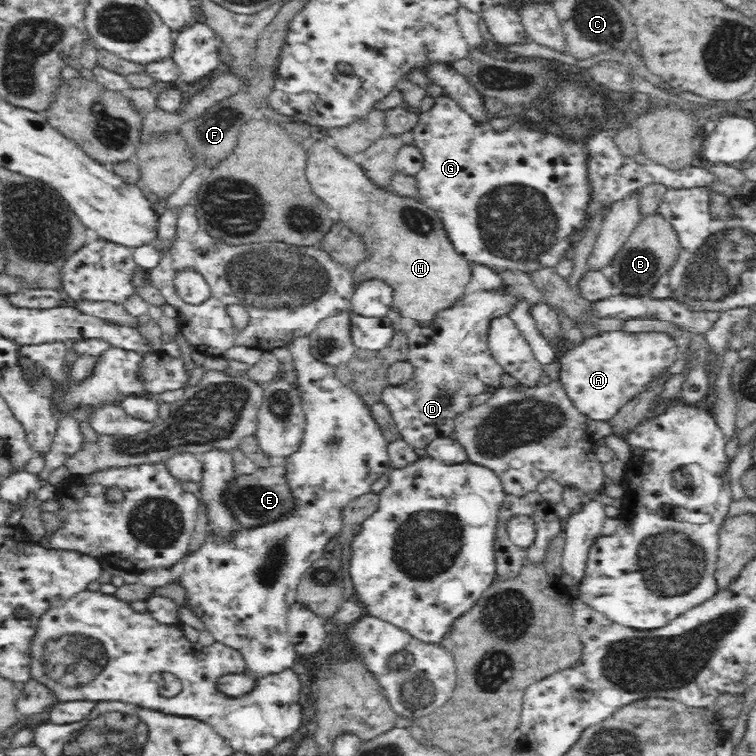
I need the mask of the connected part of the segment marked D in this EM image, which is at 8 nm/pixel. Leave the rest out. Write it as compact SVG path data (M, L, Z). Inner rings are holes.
M477 290L464 294L454 304L436 312L428 324L418 324L410 332L407 361L413 364L415 376L401 387L388 386L382 393L382 403L387 405L393 414L393 420L400 435L406 438L419 457L428 457L428 446L440 439L454 438L456 421L472 407L483 405L500 388L503 368L491 355L487 344L487 329L490 322L502 314L509 314L514 297L510 293L490 293Z

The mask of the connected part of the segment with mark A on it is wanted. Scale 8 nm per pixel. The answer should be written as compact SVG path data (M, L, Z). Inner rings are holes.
M614 330L600 333L567 350L561 362L561 381L572 402L592 420L610 421L619 408L644 388L658 372L669 369L680 356L675 334L669 332L634 333Z

